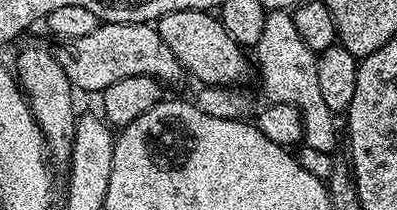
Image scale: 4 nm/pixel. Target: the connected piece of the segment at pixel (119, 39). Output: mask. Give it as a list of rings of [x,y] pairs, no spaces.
[[[104,22],[98,30],[89,32],[89,36],[68,38],[60,46],[63,47],[54,51],[55,59],[61,64],[61,68],[65,68],[65,76],[69,76],[76,91],[102,92],[109,88],[109,84],[125,80],[125,76],[149,76],[164,84],[179,82],[185,78],[185,71],[177,56],[169,52],[158,29],[151,24]]]

